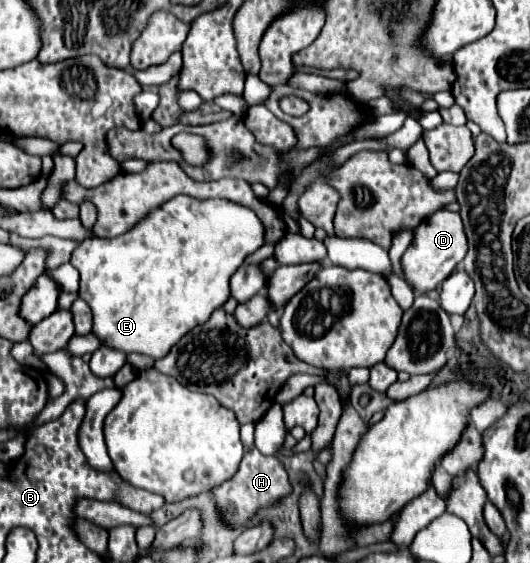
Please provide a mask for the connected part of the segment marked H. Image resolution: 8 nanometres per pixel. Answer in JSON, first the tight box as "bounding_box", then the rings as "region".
{"bounding_box":[215,448,291,528],"region":[[[253,448],[243,456],[237,474],[215,488],[215,500],[223,512],[225,522],[231,524],[233,528],[239,528],[239,526],[245,526],[247,520],[259,508],[277,504],[289,492],[291,492],[291,484],[287,480],[287,472],[285,472],[283,464],[275,456],[265,456],[257,448]]]}

